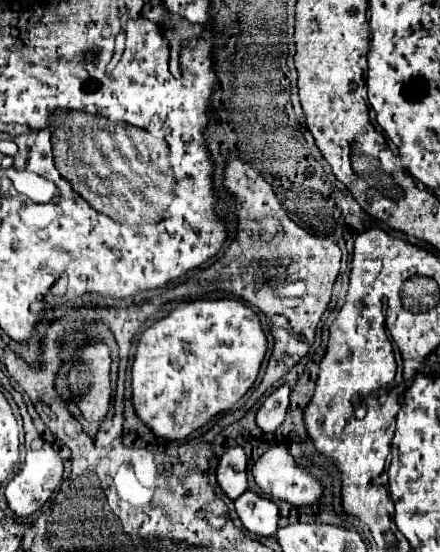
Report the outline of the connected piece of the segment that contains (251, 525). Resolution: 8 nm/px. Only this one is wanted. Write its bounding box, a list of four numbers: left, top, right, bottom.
[236,490,280,536]

